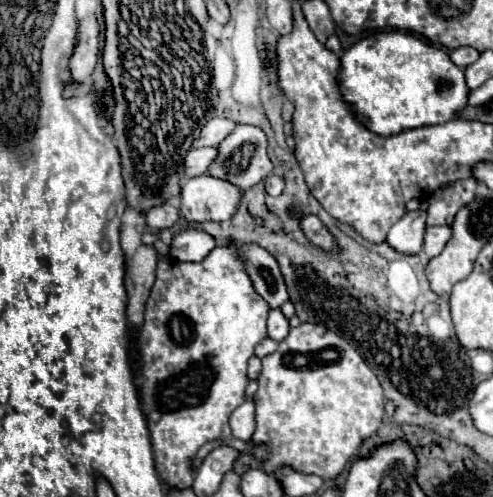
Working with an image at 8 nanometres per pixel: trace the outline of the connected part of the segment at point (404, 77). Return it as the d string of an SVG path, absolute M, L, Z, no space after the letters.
M377 32L353 44L349 50L345 50L341 56L339 82L341 82L343 100L351 104L353 112L367 128L371 128L381 136L395 136L405 130L413 130L421 126L445 124L457 118L459 110L467 106L467 94L469 94L463 70L451 62L447 52L429 46L423 40L403 32Z

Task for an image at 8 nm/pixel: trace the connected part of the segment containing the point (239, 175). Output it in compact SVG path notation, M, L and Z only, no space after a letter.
M237 126L219 146L217 146L217 158L215 162L209 166L209 174L213 178L221 178L227 180L235 186L239 186L239 190L247 190L251 186L255 186L257 182L265 180L271 172L273 172L273 164L269 160L267 154L267 136L263 134L261 128L255 126Z

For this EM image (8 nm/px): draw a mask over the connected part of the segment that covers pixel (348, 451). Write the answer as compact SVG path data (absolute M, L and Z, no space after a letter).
M301 324L301 326L293 328L289 332L289 336L283 342L279 342L277 352L273 352L273 354L263 358L263 370L261 370L261 376L257 378L257 382L259 382L259 390L253 396L253 400L255 400L255 432L253 432L251 440L247 440L247 456L239 456L235 460L233 470L237 474L245 474L249 468L259 468L259 470L263 470L263 472L273 476L277 468L289 466L289 468L293 468L293 470L297 470L301 474L315 474L315 476L319 476L323 480L335 480L345 470L345 466L357 456L361 444L377 432L377 428L381 424L381 418L383 418L383 404L385 404L383 388L381 388L379 380L375 378L375 374L371 372L371 368L355 352L355 348L351 348L341 336L337 336L335 332L331 332L331 330L327 330L325 326L319 326L319 324Z

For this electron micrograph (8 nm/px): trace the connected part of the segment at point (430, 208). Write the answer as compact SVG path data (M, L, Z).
M473 178L459 180L455 186L447 186L437 190L427 198L427 226L451 224L459 208L473 202L477 190L477 182Z

